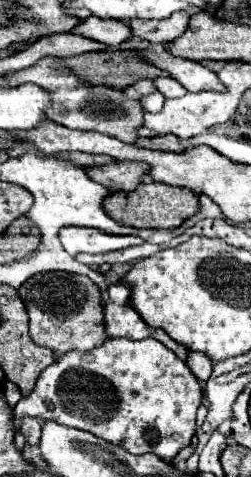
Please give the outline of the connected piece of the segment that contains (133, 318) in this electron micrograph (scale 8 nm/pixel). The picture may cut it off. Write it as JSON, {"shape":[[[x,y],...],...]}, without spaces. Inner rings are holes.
{"shape":[[[116,283],[112,287],[108,287],[108,303],[104,305],[104,329],[106,329],[106,337],[108,339],[144,339],[144,337],[152,337],[158,339],[160,343],[164,343],[168,349],[172,349],[182,361],[188,355],[188,349],[176,341],[172,341],[164,331],[160,329],[152,329],[144,323],[144,319],[132,309],[128,307],[128,287],[124,287],[124,283]]]}

